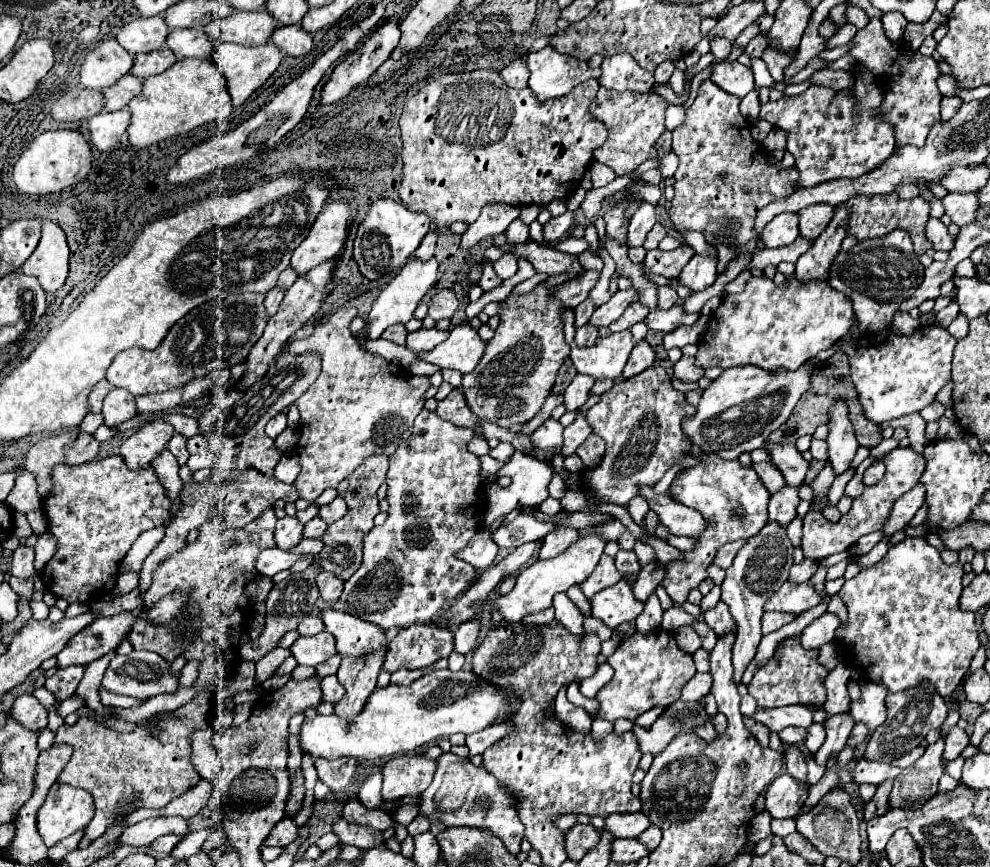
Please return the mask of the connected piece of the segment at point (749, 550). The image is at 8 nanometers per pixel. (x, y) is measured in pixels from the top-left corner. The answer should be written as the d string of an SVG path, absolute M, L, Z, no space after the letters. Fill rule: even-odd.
M765 524L765 528L761 528L761 532L753 536L753 540L747 540L747 544L737 552L731 568L727 570L727 578L721 584L721 600L729 606L731 616L737 624L737 640L733 644L733 684L741 684L741 676L753 660L763 638L763 604L789 578L789 570L793 566L793 544L787 538L785 530L787 528L781 528L779 524Z

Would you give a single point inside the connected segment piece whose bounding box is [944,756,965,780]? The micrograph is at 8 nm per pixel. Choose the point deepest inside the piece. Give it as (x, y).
(953, 768)

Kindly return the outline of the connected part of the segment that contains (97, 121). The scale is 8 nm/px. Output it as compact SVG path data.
M127 108L117 112L101 112L89 118L89 134L95 148L99 152L113 148L119 142L121 134L127 130L129 120L131 120L131 112Z

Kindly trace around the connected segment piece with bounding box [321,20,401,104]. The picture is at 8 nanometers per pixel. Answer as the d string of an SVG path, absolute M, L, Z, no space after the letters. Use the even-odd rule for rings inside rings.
M385 22L381 24L367 40L363 46L359 46L355 52L351 52L345 60L341 60L333 74L329 76L327 84L323 86L323 98L321 98L321 104L333 104L333 102L339 102L341 98L345 98L357 84L361 84L363 80L367 80L389 56L391 52L397 48L399 44L399 38L401 38L401 30L399 30L399 22Z

